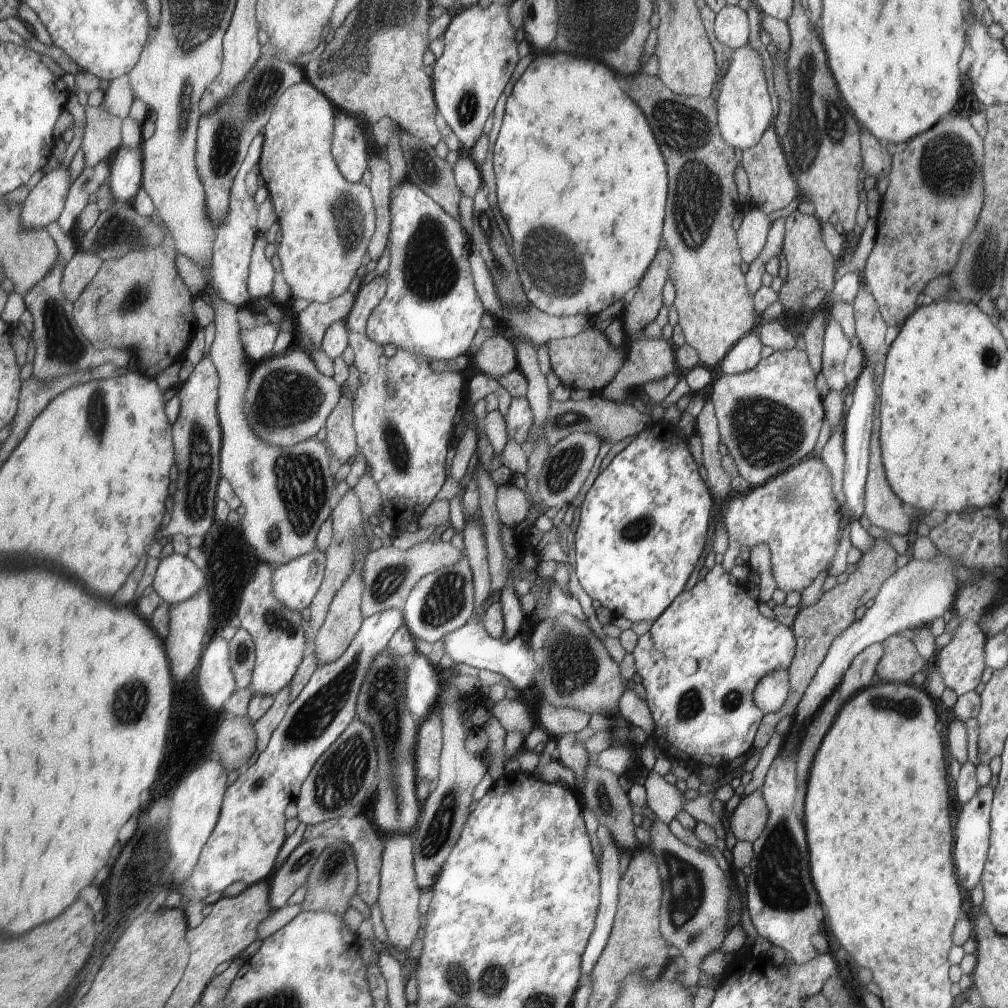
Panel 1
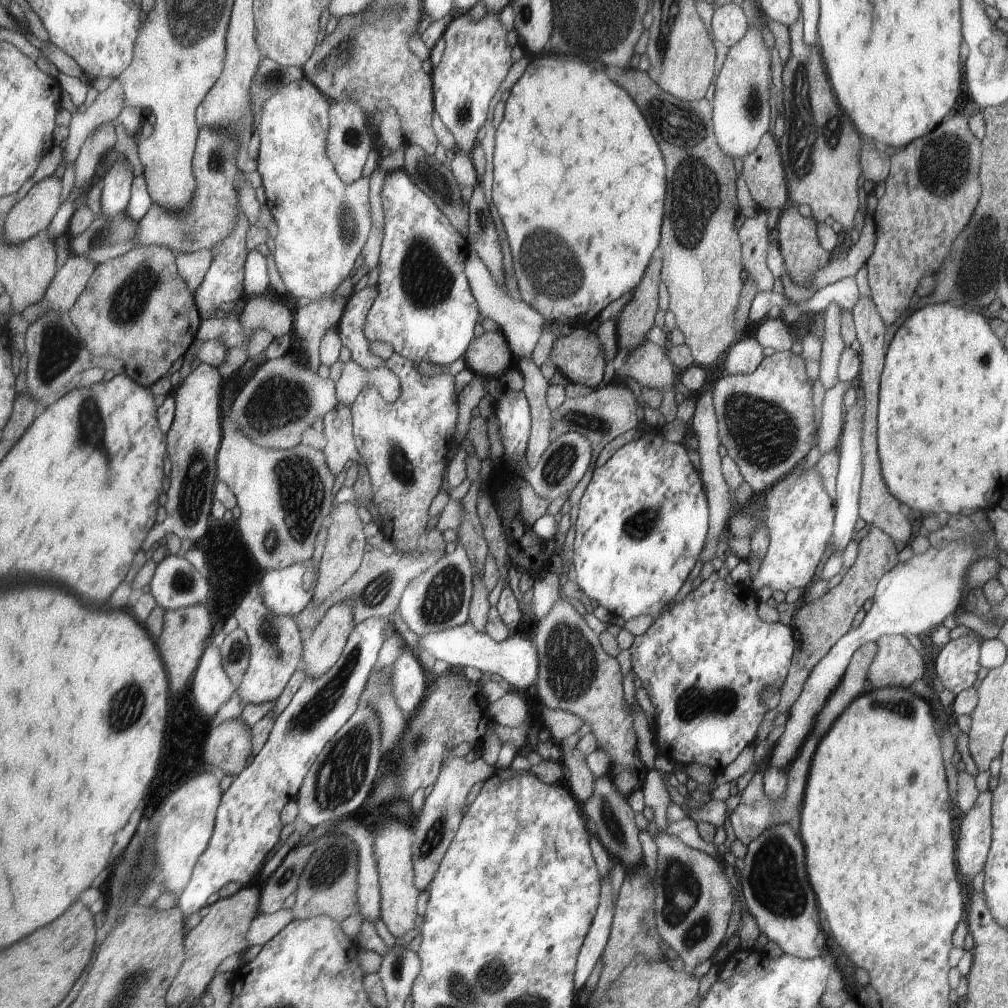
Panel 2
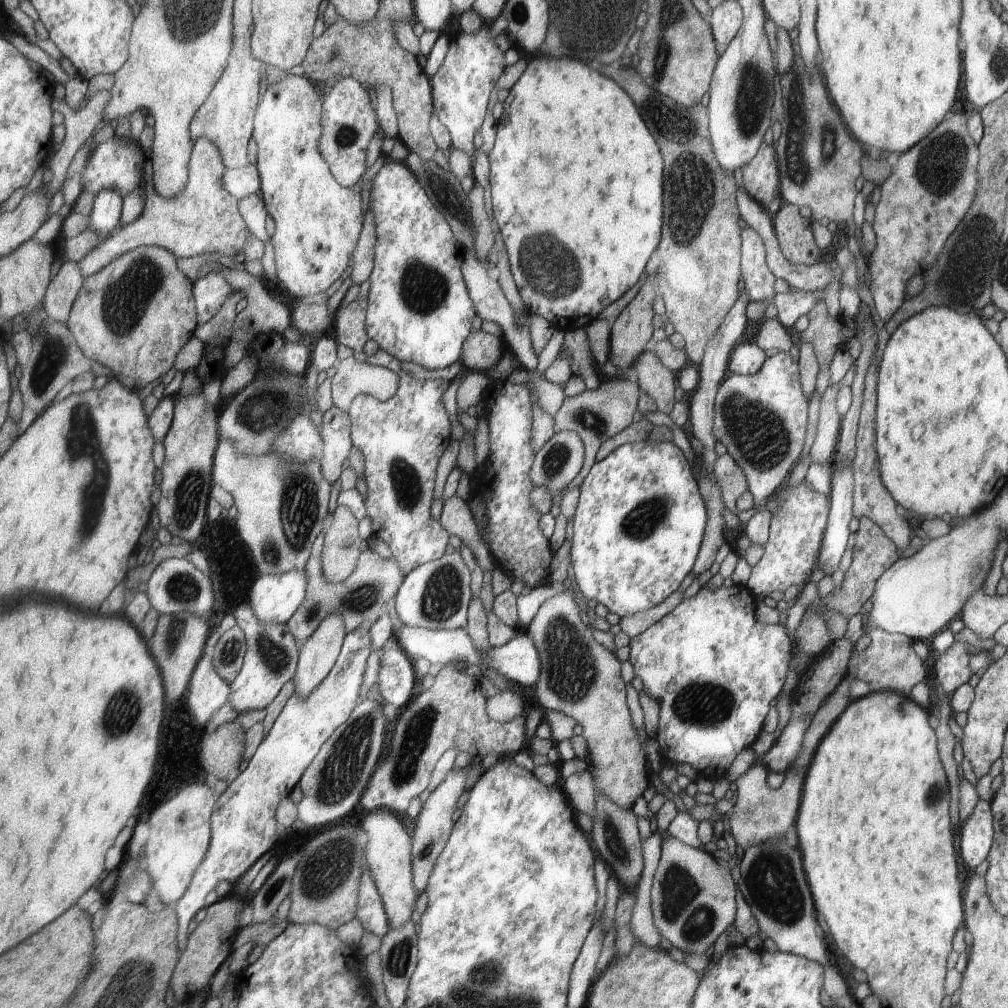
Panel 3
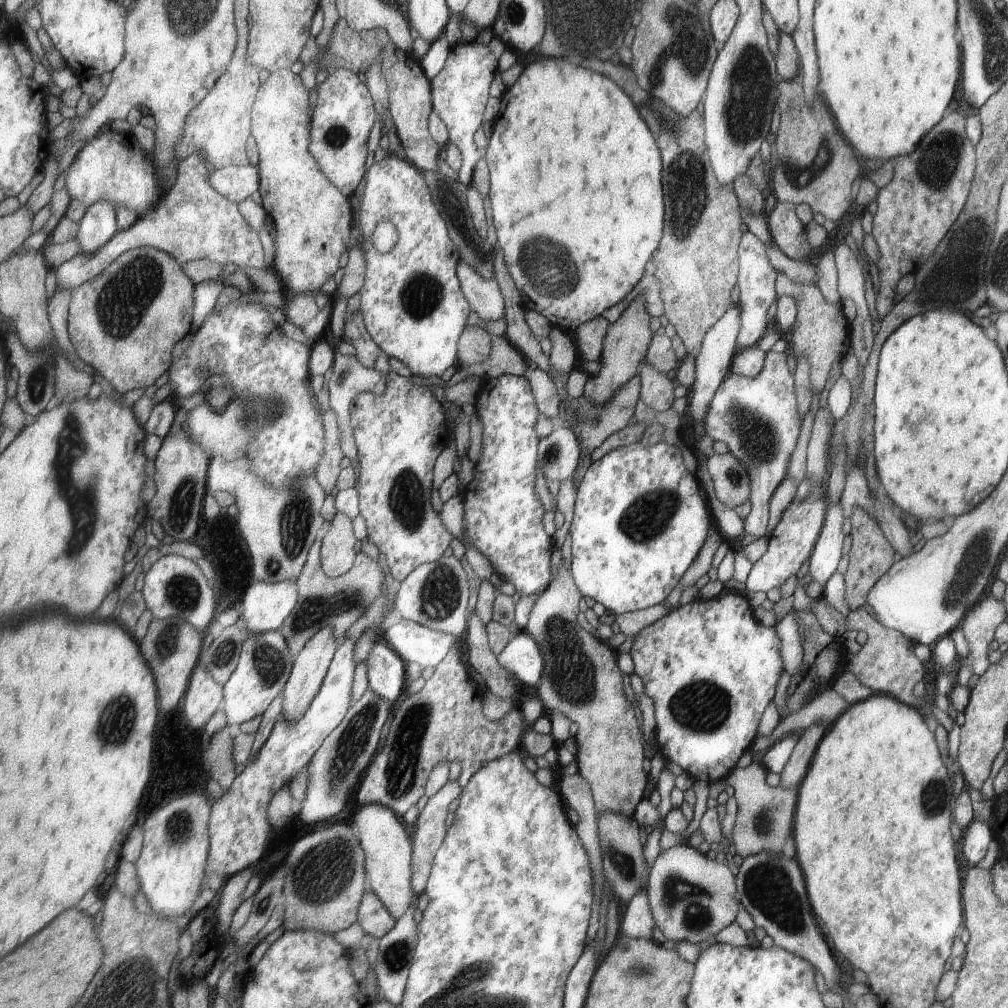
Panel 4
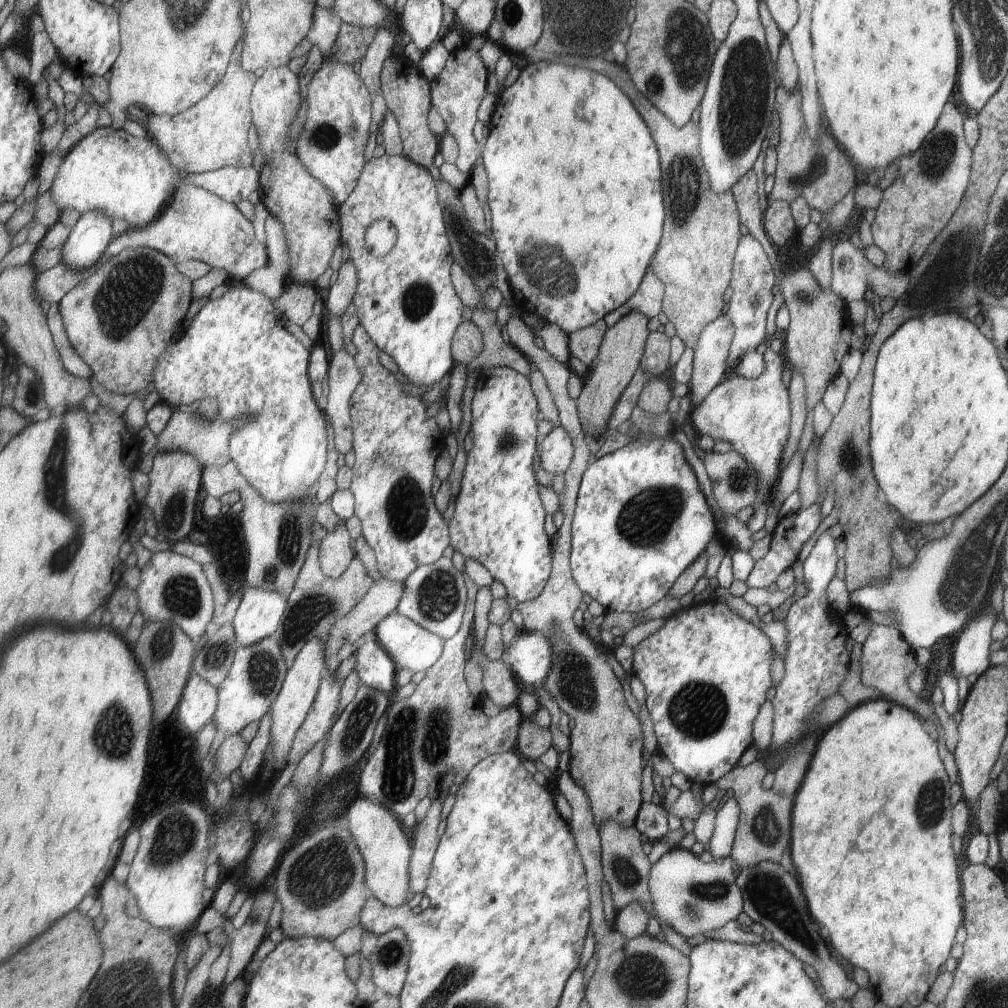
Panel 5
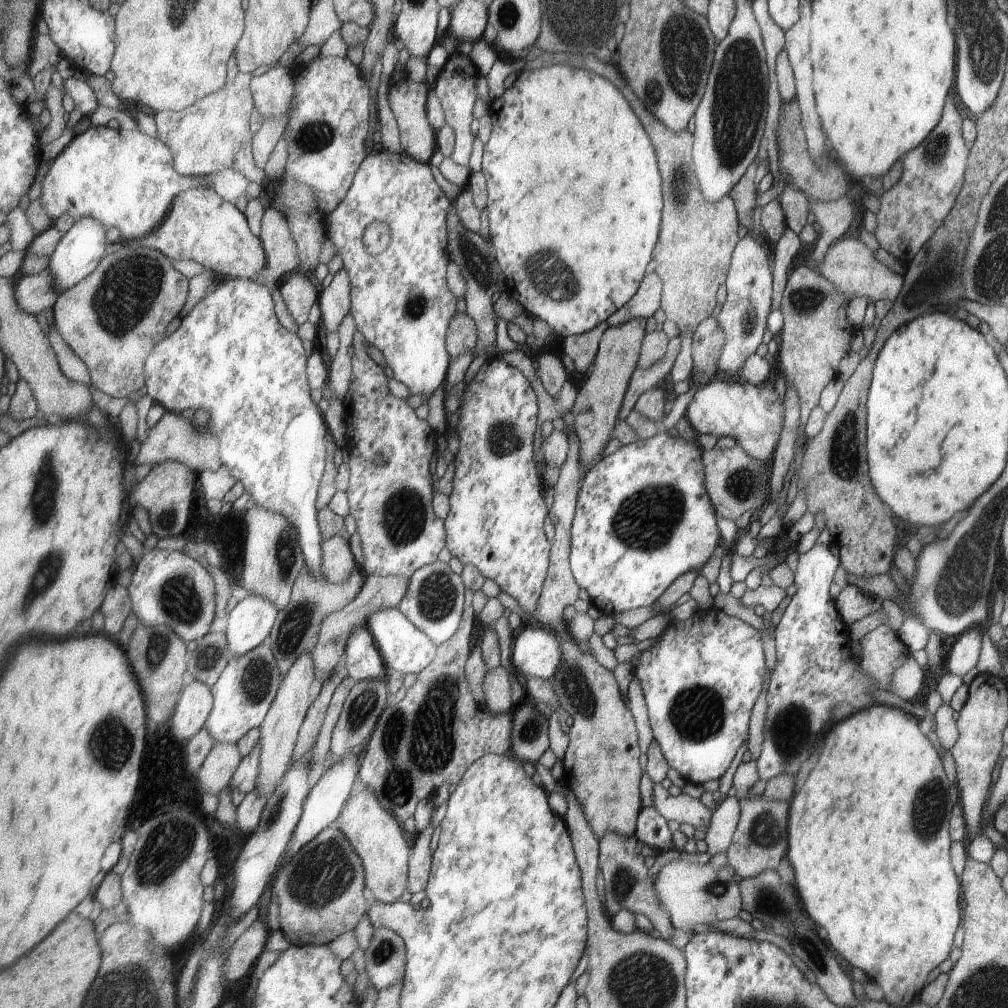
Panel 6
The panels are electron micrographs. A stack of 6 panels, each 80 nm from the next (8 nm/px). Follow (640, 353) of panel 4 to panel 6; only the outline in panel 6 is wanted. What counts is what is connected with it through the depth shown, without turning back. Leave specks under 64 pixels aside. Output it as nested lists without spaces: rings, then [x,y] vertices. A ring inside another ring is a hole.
[[[635,317],[626,320],[623,324],[608,327],[601,335],[595,362],[586,374],[583,386],[576,392],[569,414],[572,429],[579,443],[578,461],[583,474],[601,458],[601,448],[607,442],[609,432],[615,424],[615,416],[618,416],[619,404],[622,403],[621,398],[624,398],[625,388],[628,388],[627,380],[632,376],[637,362],[641,339],[645,334],[643,326],[645,319]]]

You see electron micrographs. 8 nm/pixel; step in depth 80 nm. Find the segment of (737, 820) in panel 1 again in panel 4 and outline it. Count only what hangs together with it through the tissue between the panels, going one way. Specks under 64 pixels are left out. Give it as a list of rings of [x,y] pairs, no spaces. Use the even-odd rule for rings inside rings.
[[[751,761],[745,768],[733,769],[724,780],[727,784],[731,784],[737,803],[731,846],[741,858],[757,851],[781,853],[785,838],[792,832],[798,786],[769,787],[765,783],[765,774],[766,770],[762,763]]]

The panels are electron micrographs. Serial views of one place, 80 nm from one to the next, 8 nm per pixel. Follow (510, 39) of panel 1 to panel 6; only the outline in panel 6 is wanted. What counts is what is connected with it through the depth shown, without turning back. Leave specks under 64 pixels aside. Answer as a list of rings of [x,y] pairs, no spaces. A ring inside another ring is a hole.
[[[459,52],[452,53],[449,62],[439,72],[437,80],[433,83],[433,89],[441,99],[441,104],[446,112],[447,125],[453,127],[456,132],[456,147],[451,157],[457,164],[469,164],[469,158],[473,154],[473,132],[471,132],[471,122],[473,117],[473,108],[478,98],[477,83],[480,74],[477,72],[477,66],[471,62],[469,55],[463,55]]]

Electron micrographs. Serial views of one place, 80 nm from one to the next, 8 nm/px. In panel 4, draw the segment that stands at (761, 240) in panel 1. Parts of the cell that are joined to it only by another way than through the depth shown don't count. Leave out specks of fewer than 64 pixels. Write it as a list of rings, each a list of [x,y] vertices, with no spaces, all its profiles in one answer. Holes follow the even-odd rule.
[[[747,231],[741,233],[737,254],[739,254],[739,276],[737,277],[739,297],[736,305],[740,310],[740,329],[736,338],[736,352],[755,345],[759,340],[768,326],[765,312],[777,297],[774,291],[776,272],[767,260],[766,246],[752,232]]]

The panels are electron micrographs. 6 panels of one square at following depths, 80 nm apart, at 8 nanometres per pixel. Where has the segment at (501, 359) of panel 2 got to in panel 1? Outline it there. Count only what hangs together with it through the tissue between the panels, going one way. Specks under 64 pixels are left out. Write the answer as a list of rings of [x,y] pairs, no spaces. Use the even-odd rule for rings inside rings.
[[[501,335],[485,342],[476,354],[475,364],[481,373],[497,379],[513,370],[520,370],[518,350],[514,342]]]

